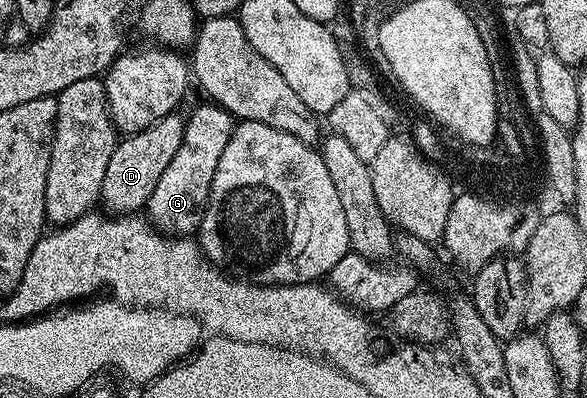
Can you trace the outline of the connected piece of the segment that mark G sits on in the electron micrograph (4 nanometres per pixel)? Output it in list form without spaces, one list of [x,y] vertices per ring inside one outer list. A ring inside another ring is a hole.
[[[210,101],[203,103],[191,116],[186,116],[181,149],[165,165],[165,173],[161,173],[161,181],[157,181],[157,189],[153,189],[153,197],[149,197],[145,208],[151,226],[167,236],[191,237],[198,232],[213,173],[217,173],[217,161],[221,161],[221,153],[235,131],[236,120],[225,108]]]

